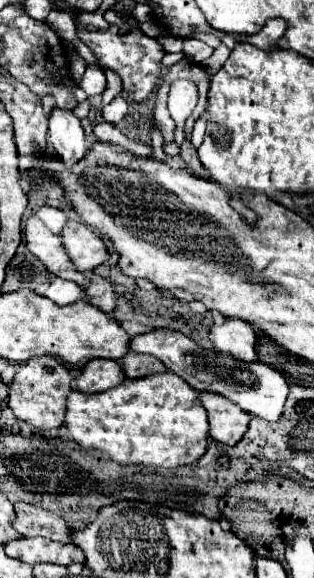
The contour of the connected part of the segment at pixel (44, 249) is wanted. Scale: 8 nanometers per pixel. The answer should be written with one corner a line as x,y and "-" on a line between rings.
30,216
24,226
24,238
26,238
26,248
42,260
42,264
52,270
56,276
64,280
72,280
76,284
84,282
84,274
74,270
68,254
62,250
62,240
60,236
52,234
40,220
38,216

